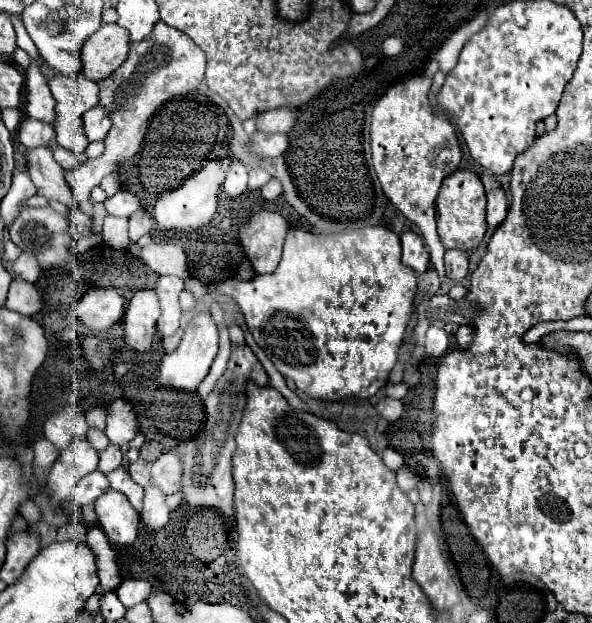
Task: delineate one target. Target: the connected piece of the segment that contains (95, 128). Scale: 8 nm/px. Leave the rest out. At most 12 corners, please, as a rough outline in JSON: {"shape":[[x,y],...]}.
{"shape":[[104,105],[84,113],[88,141],[102,141],[112,121]]}

